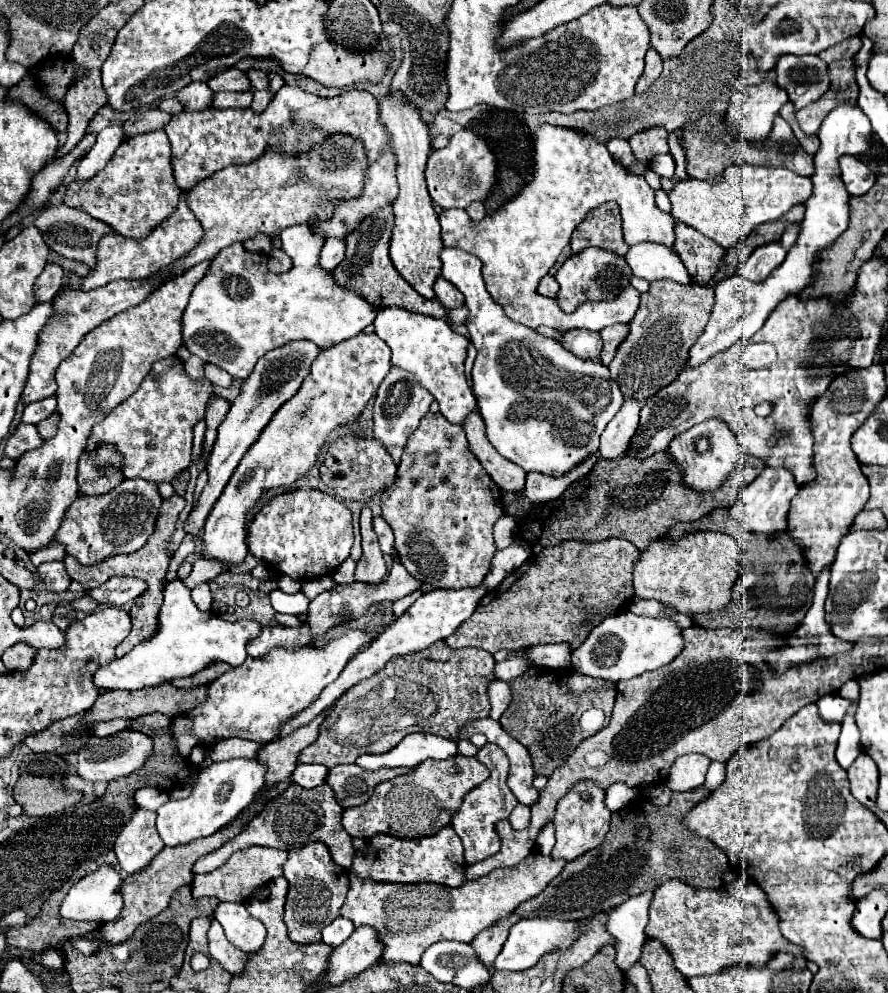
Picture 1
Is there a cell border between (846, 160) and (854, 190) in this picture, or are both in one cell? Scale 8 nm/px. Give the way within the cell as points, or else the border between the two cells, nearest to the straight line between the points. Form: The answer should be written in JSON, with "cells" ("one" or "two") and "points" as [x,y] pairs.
{"cells":"one","points":[[857,182]]}

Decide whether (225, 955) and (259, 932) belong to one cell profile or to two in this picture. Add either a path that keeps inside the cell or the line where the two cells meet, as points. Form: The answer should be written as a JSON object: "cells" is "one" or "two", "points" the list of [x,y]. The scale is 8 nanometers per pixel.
{"cells":"two","points":[[212,919],[221,923],[227,940],[236,949],[252,954]]}

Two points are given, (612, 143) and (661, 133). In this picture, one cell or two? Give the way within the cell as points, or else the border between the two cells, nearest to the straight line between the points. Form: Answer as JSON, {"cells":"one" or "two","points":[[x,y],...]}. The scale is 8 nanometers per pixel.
{"cells":"two","points":[[628,140],[631,150],[633,150],[635,157],[639,160],[637,164],[628,168]]}

